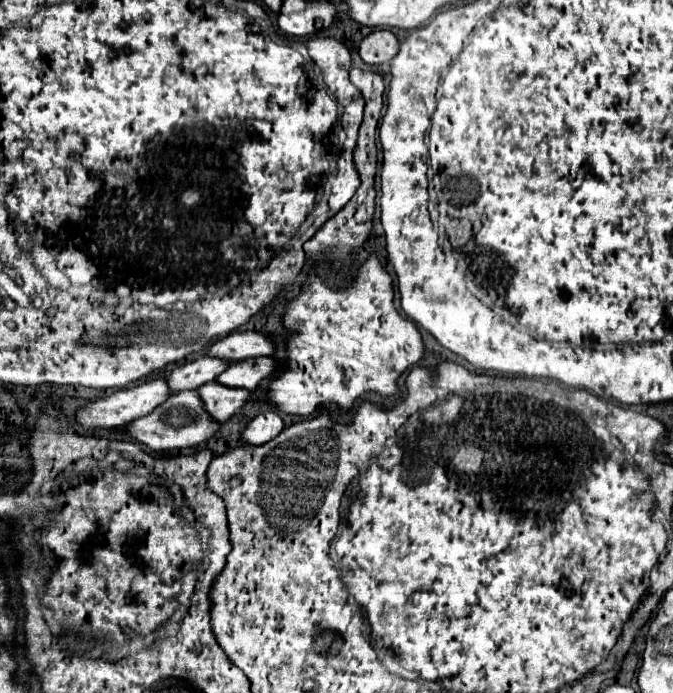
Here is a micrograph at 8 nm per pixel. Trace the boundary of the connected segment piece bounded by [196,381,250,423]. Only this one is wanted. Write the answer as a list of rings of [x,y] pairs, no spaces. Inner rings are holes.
[[[210,381],[202,387],[196,389],[206,413],[210,415],[212,421],[216,423],[224,423],[228,421],[250,397],[250,391],[242,391],[242,389],[232,389],[232,387],[222,387],[216,381]]]

